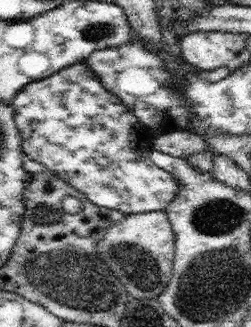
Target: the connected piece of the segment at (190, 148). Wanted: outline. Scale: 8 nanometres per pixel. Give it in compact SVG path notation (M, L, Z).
M176 130L159 134L154 138L152 148L174 157L183 157L209 149L204 136L191 130Z

